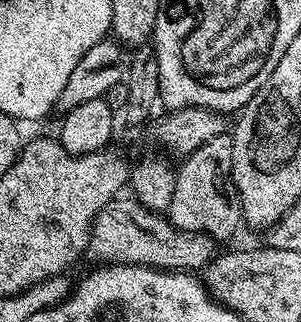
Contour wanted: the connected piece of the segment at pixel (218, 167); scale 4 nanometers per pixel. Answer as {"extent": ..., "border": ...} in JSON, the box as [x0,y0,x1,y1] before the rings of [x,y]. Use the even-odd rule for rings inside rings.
{"extent":[166,135,242,241],"border":[[[228,135],[214,137],[199,149],[194,149],[179,164],[174,181],[174,197],[170,201],[166,218],[179,231],[193,231],[223,241],[242,227],[240,195],[232,180],[232,140]]]}

